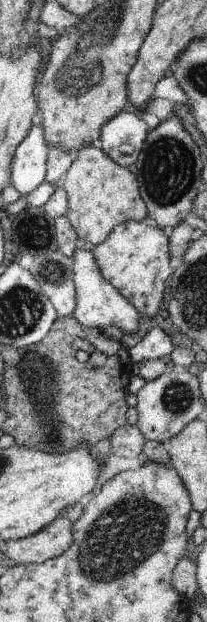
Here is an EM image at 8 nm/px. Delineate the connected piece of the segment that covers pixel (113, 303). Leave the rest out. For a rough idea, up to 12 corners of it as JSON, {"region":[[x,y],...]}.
{"region":[[75,248],[73,316],[83,328],[135,332],[137,310]]}

